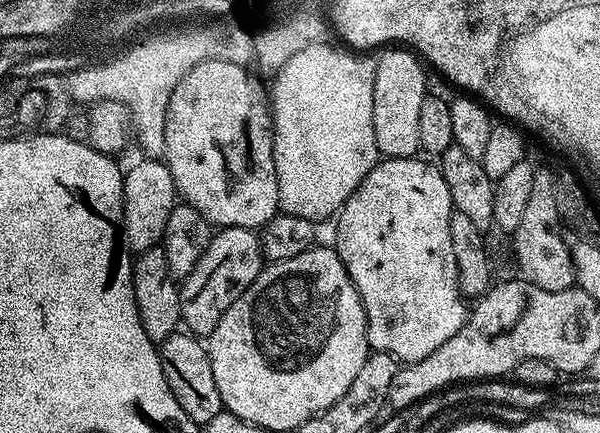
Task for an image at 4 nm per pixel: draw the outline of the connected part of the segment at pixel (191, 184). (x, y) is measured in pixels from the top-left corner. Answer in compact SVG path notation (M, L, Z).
M205 60L184 74L180 86L172 90L172 98L168 102L164 162L174 179L175 193L185 203L200 210L202 217L219 229L236 227L258 230L280 211L270 101L267 89L262 89L253 78L243 65L227 60Z

